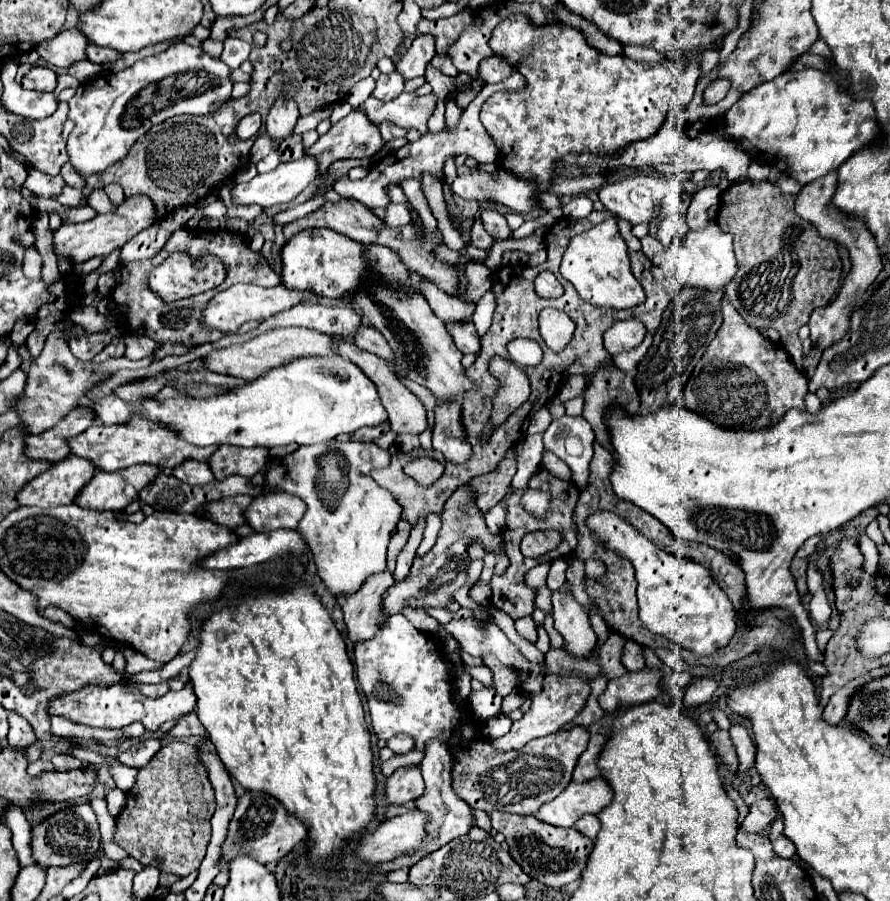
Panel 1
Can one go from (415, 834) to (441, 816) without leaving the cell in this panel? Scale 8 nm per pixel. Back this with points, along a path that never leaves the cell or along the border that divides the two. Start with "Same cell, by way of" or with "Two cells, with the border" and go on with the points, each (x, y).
Two cells, with the border (377, 864), (390, 862), (404, 855), (413, 855), (422, 848), (424, 841), (429, 837), (427, 826), (431, 817), (429, 813), (417, 808)

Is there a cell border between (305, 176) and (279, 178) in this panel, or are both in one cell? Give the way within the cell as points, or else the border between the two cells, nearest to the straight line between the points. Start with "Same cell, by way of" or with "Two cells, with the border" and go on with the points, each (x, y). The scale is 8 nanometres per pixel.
Same cell, by way of (292, 176)

